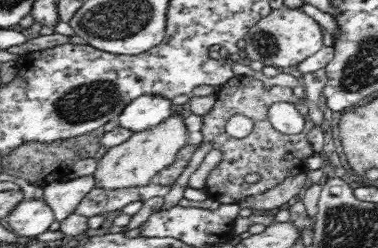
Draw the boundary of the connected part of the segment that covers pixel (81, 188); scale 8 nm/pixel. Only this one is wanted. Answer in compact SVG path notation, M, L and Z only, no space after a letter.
M91 174L44 186L43 199L53 209L54 221L60 223L68 215L74 214L78 203L95 188L94 185Z

